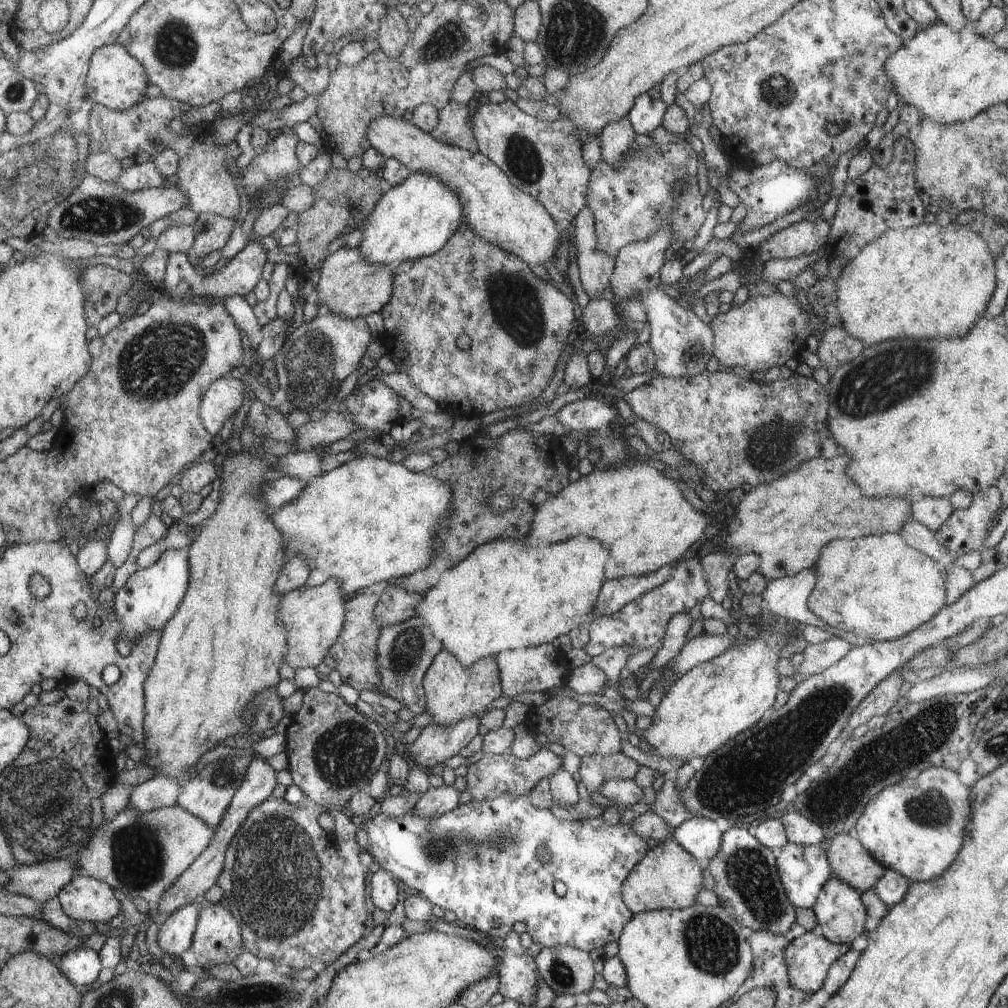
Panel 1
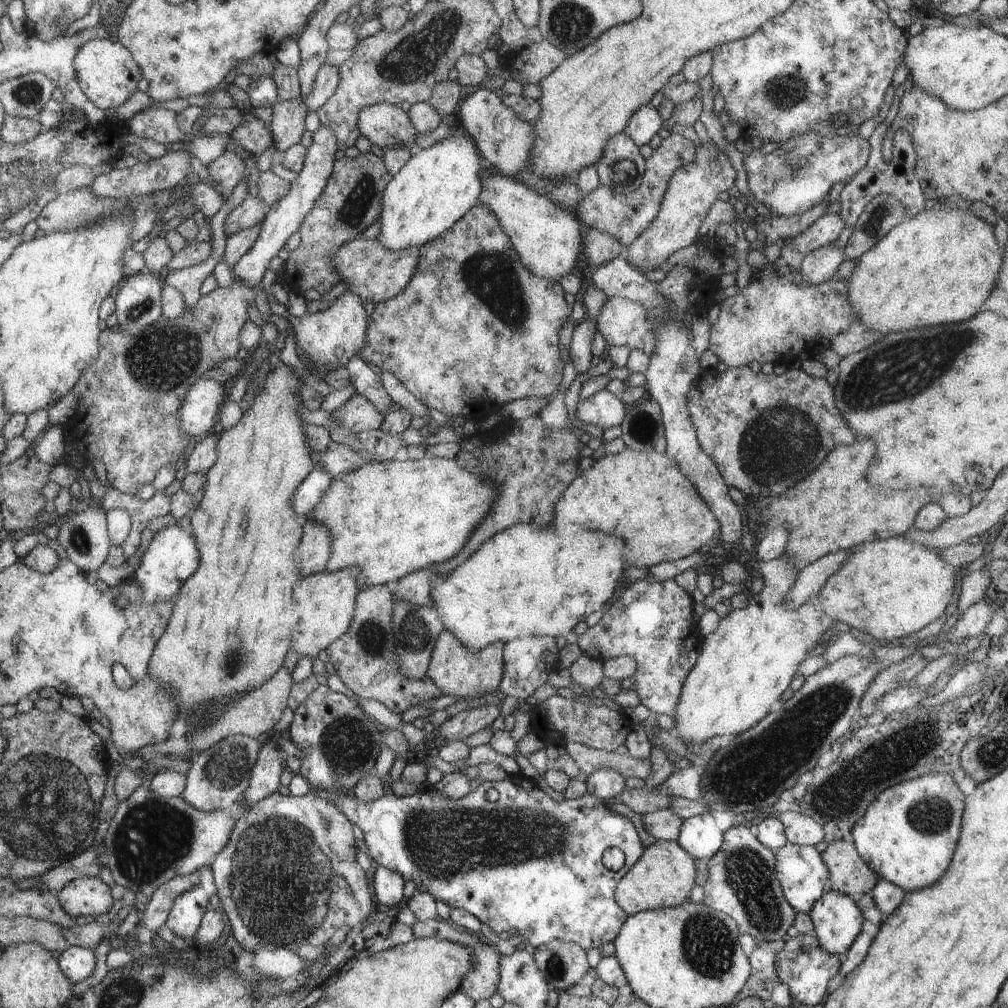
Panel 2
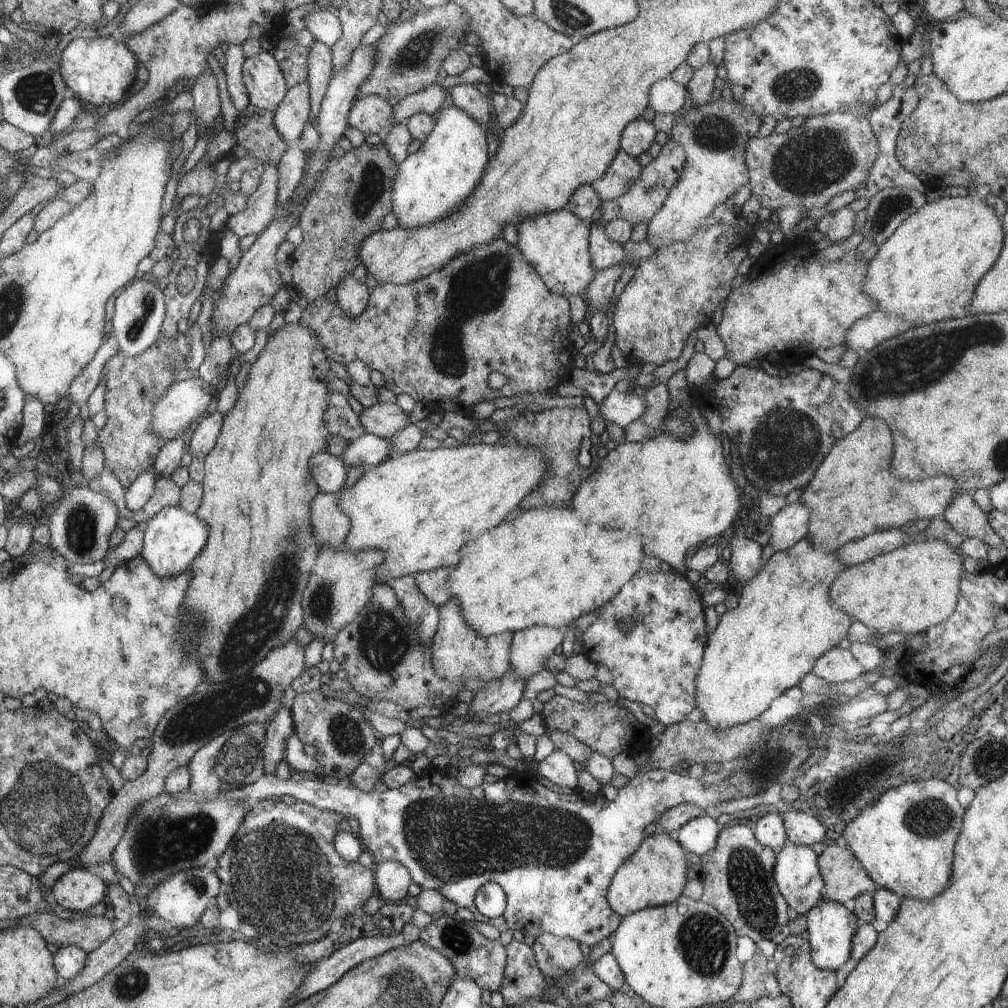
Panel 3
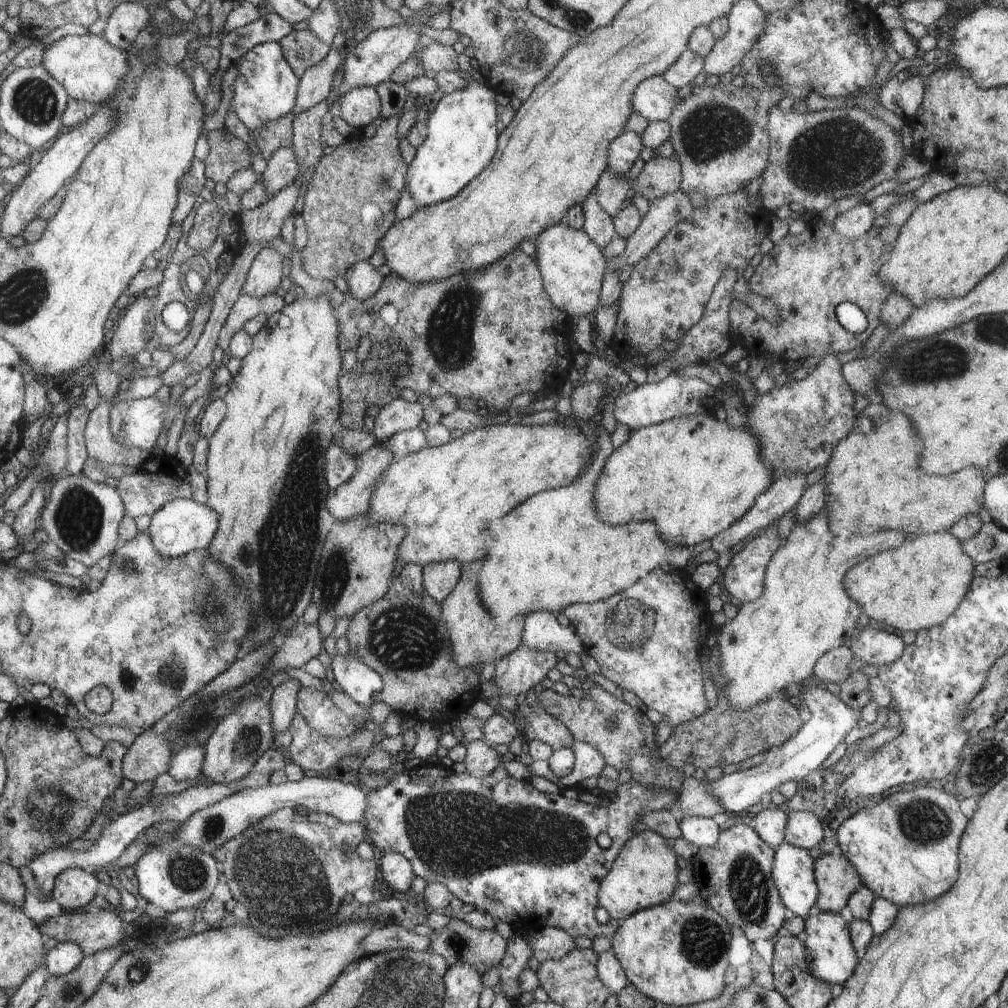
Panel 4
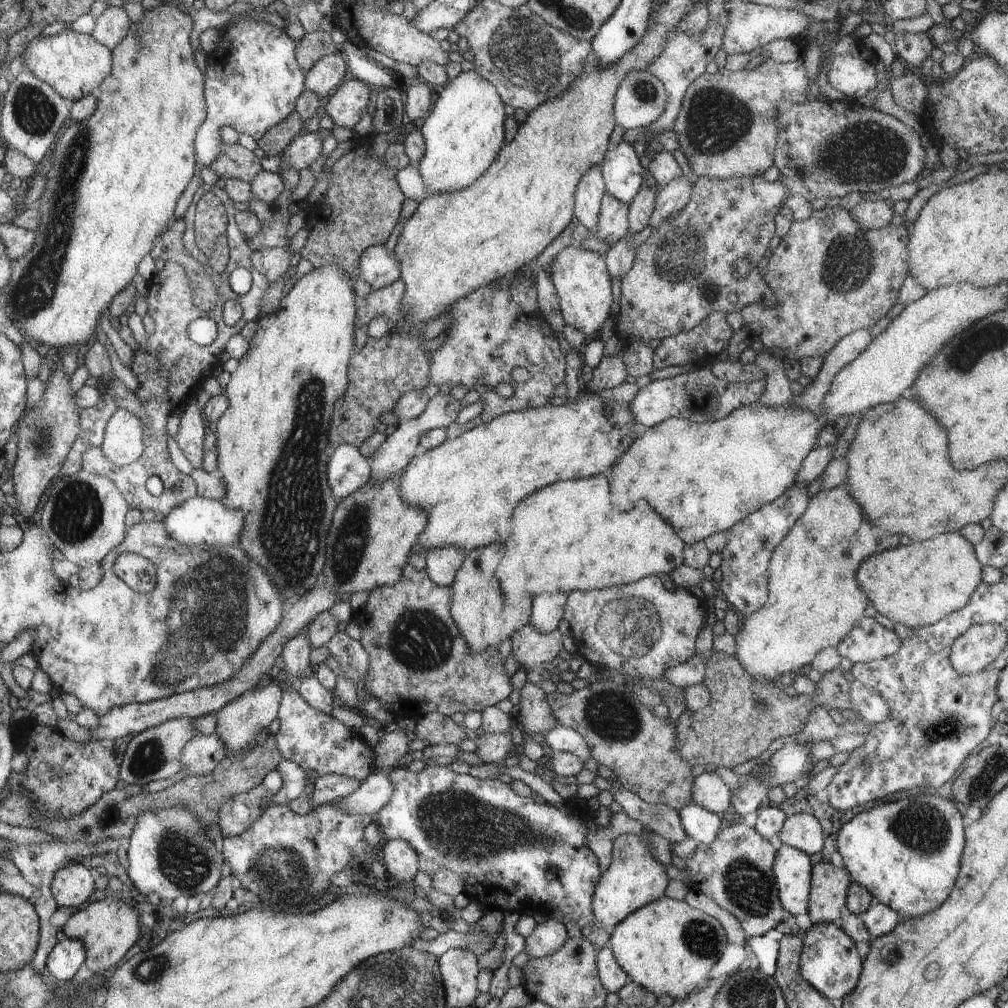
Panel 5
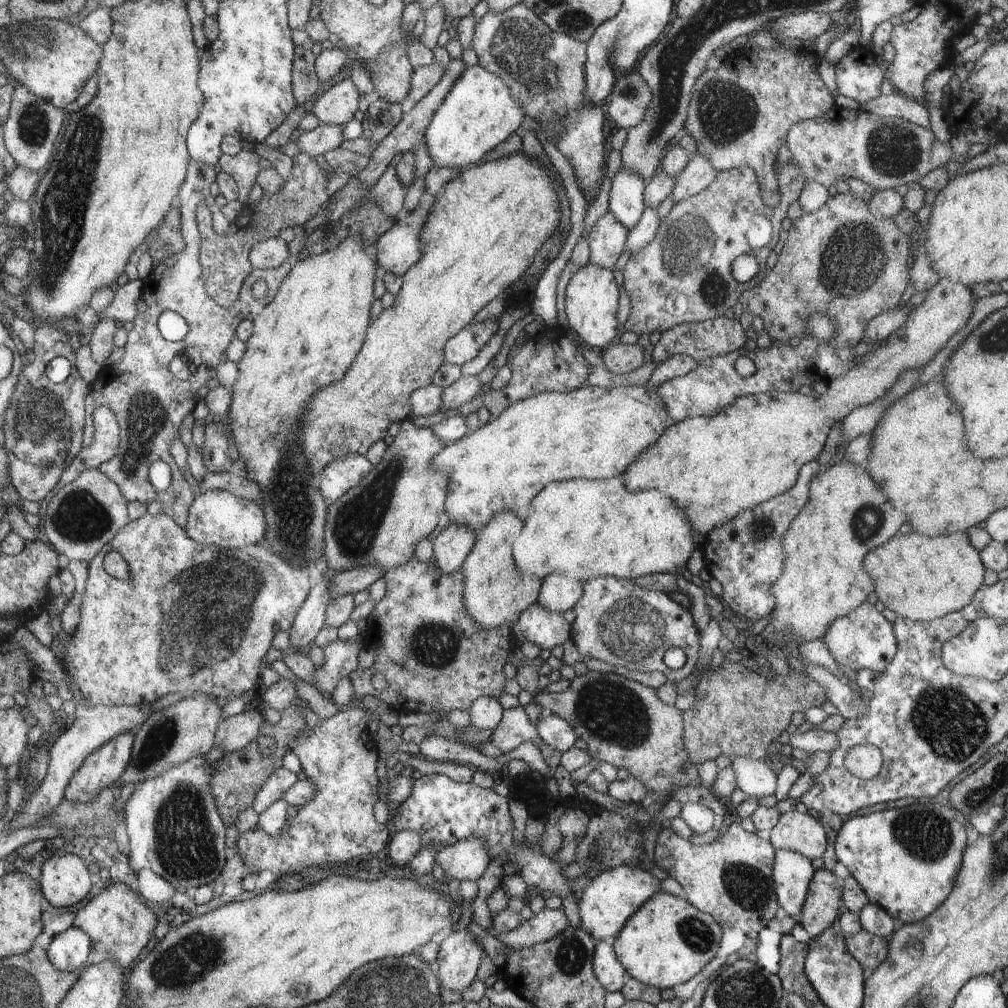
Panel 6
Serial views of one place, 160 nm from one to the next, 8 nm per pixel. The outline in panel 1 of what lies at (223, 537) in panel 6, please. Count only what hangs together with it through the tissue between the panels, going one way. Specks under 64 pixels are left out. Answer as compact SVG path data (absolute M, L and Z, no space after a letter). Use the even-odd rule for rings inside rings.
M168 549L152 565L138 569L128 582L115 594L113 611L121 624L121 635L117 640L117 649L122 656L128 656L133 647L149 631L162 631L165 624L173 618L185 598L189 587L189 561L182 551Z

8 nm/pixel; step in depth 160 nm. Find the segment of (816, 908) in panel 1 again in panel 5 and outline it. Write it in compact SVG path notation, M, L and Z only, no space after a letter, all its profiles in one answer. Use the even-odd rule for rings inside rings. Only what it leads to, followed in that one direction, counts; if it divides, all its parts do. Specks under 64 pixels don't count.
M813 923L805 932L803 951L799 961L801 975L818 992L839 1004L857 985L863 959L854 941L834 923Z

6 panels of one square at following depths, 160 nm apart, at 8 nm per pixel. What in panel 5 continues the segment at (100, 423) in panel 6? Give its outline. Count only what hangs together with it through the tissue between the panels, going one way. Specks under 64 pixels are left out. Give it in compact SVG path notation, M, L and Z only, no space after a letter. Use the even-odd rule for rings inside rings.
M118 409L108 419L107 425L104 427L105 435L103 443L100 445L104 456L117 464L119 467L129 465L131 462L138 460L145 450L145 428L143 422L126 409Z

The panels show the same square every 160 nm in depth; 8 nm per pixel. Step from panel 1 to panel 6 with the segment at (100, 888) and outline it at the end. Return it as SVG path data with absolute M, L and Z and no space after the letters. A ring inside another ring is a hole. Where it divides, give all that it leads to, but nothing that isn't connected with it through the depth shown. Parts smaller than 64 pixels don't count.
M70 853L49 858L40 874L42 893L56 908L70 908L82 902L92 890L86 862Z

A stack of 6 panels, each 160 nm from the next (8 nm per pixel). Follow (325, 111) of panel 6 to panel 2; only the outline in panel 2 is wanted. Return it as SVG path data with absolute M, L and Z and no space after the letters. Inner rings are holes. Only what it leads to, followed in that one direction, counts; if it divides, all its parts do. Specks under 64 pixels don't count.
M372 104L363 109L357 121L361 135L383 150L396 147L412 148L418 140L413 121L399 105Z

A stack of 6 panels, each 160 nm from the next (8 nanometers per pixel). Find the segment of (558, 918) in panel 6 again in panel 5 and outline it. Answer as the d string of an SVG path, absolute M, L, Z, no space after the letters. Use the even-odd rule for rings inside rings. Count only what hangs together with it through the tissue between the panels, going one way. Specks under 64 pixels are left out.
M546 918L525 938L525 952L531 957L547 957L560 951L569 939L564 923L556 918Z

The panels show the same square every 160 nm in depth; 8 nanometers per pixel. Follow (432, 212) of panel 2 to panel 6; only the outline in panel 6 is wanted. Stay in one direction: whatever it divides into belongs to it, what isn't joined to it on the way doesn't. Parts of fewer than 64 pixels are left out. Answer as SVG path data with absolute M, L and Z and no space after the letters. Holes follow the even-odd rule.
M480 65L466 67L432 116L424 144L436 168L462 168L482 161L520 126L525 113L505 81Z

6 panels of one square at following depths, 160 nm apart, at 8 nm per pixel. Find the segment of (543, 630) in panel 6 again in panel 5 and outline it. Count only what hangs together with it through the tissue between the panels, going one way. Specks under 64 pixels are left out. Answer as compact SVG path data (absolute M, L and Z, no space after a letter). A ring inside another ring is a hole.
M528 624L514 634L511 639L511 654L519 668L525 672L550 668L554 658L562 650L564 636L557 629L551 633L538 632Z

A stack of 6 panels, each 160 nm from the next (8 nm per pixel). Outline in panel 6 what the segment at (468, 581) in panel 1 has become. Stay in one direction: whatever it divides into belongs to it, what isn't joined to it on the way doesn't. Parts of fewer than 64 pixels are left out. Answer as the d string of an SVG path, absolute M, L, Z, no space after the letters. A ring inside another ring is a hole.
M620 478L572 479L547 484L533 498L521 534L513 543L513 556L521 575L532 574L542 580L559 573L583 584L598 576L634 581L654 573L679 574L679 571L685 570L692 552L696 549L693 535L694 530L686 522L684 514L676 508L676 504L668 498L662 498L656 490L630 494Z

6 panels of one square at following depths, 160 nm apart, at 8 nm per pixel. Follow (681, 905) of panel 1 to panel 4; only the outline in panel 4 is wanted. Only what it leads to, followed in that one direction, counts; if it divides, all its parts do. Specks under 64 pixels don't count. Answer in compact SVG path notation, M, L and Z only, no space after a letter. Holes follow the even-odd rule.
M650 829L636 832L617 856L612 870L605 876L598 902L612 919L622 922L635 912L657 907L672 900L678 884L678 858L668 846L668 839Z

